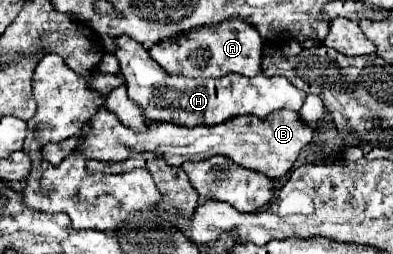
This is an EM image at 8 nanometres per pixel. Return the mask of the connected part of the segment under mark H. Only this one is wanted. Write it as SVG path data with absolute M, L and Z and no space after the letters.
M125 35L117 37L115 57L119 59L129 99L141 105L151 121L169 121L181 127L213 127L239 115L255 115L259 119L265 119L277 109L299 111L301 103L305 101L305 91L293 87L285 77L267 77L263 73L255 77L243 77L233 73L217 79L189 79L169 75L159 67L159 63L149 57L147 49L141 43Z

